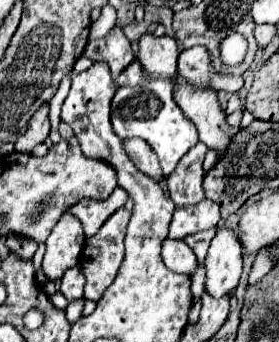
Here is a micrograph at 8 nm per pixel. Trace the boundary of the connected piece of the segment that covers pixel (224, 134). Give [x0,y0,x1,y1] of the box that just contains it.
[173,79,237,155]

